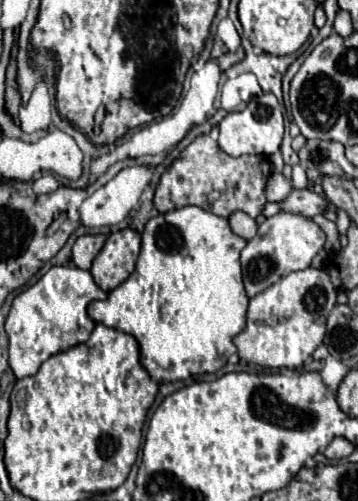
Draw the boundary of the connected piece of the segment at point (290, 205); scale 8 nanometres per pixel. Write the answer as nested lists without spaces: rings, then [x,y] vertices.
[[[300,189],[300,191],[292,191],[292,195],[284,203],[280,203],[280,205],[278,203],[266,203],[266,207],[264,207],[266,217],[276,215],[278,211],[290,211],[290,213],[314,217],[314,215],[322,215],[324,211],[338,213],[338,207],[334,203],[330,203],[324,195],[318,195],[316,191]]]

